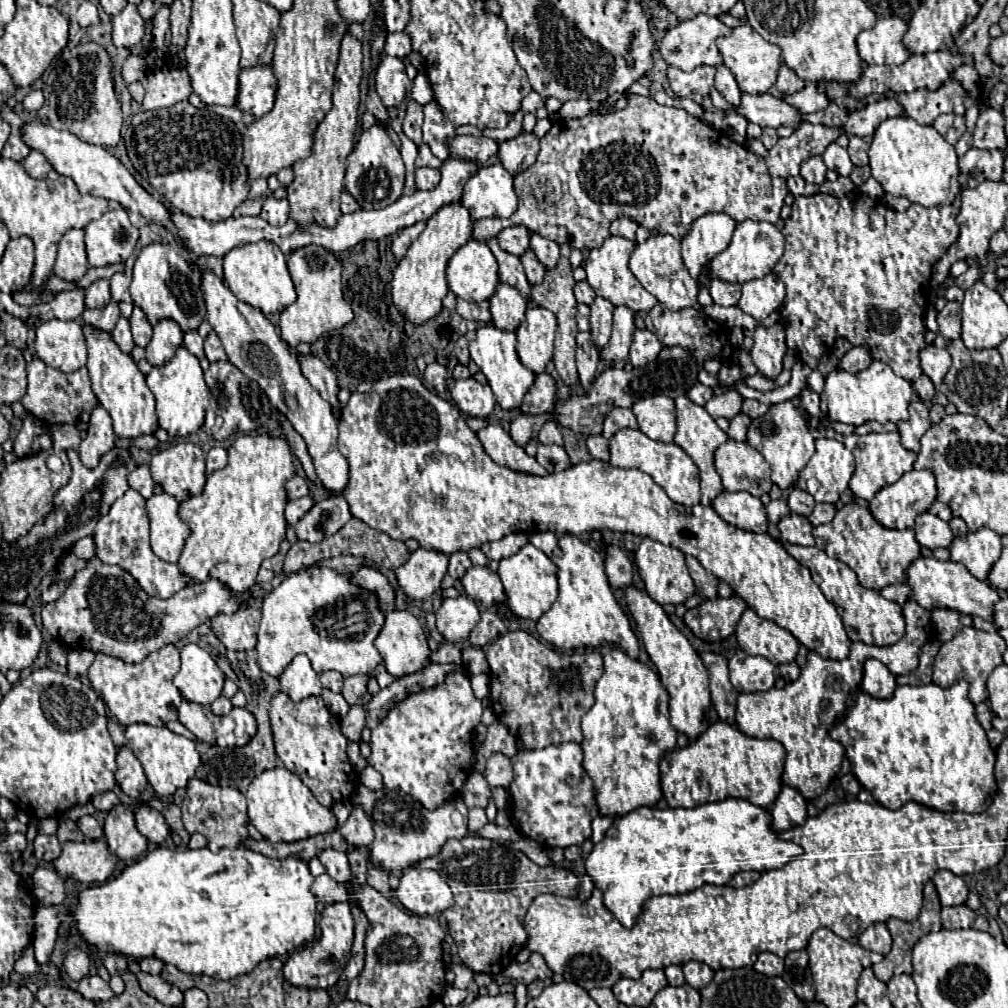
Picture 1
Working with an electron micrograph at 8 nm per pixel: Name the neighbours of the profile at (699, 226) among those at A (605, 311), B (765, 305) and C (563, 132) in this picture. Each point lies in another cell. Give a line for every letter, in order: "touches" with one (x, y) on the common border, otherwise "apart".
A: apart
B: apart
C: touches (709, 213)

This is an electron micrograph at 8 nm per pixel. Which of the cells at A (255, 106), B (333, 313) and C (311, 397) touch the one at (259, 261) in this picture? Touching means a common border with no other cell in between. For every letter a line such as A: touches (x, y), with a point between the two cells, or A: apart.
A: apart
B: touches (292, 283)
C: touches (240, 299)

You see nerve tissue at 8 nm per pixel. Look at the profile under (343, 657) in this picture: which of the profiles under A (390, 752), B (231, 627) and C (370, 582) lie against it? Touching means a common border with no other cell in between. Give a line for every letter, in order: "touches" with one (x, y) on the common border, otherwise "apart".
A: apart
B: touches (258, 625)
C: touches (368, 591)

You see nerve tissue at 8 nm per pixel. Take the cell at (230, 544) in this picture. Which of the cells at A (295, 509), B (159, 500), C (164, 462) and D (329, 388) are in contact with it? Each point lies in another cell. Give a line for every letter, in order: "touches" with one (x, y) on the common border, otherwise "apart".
A: touches (283, 515)
B: touches (188, 529)
C: touches (199, 493)
D: apart

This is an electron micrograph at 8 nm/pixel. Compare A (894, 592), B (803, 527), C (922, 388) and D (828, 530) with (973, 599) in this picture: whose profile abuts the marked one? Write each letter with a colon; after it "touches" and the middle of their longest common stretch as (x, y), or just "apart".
A: touches (911, 589)
B: apart
C: apart
D: touches (908, 567)

